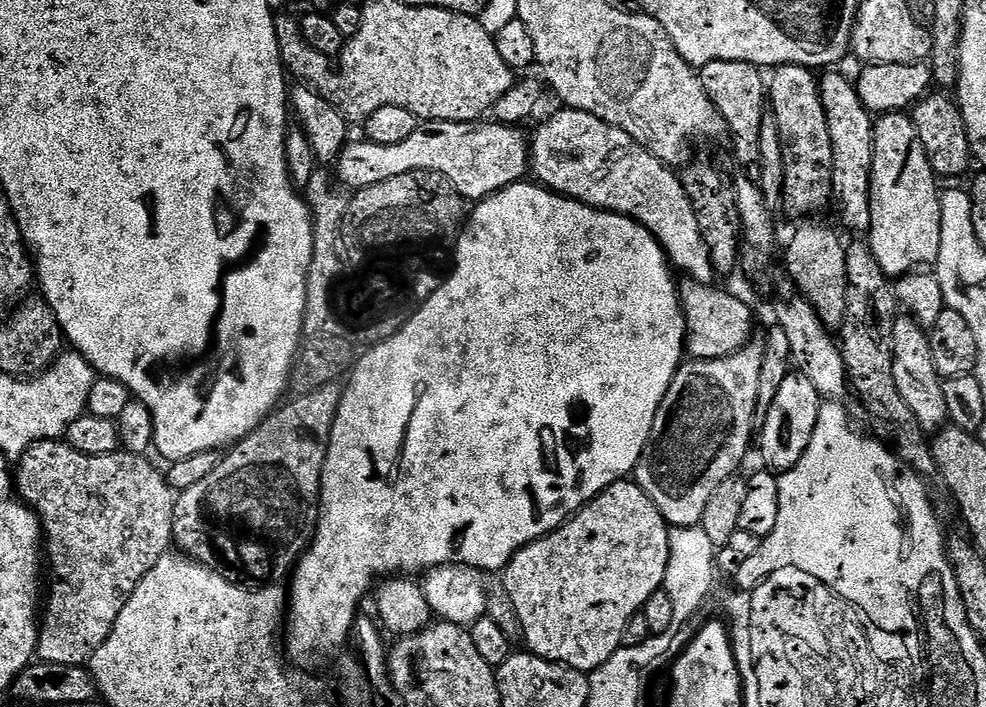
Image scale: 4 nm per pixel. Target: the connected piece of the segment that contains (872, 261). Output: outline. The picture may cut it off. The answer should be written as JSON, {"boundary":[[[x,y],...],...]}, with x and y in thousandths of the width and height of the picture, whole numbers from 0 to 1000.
{"boundary":[[[861,344],[858,351],[858,393],[860,395],[860,409],[858,410],[858,444],[859,450],[854,460],[856,481],[854,479],[854,496],[858,523],[863,547],[868,549],[872,559],[872,566],[888,588],[894,588],[903,604],[909,610],[908,638],[918,656],[924,658],[934,670],[949,668],[949,655],[945,646],[942,618],[937,610],[937,604],[927,591],[927,580],[919,574],[918,564],[911,554],[911,540],[907,540],[907,495],[905,494],[905,479],[907,478],[907,461],[911,446],[911,426],[903,392],[896,385],[895,376],[890,373],[890,366],[886,362],[881,347]]]}

